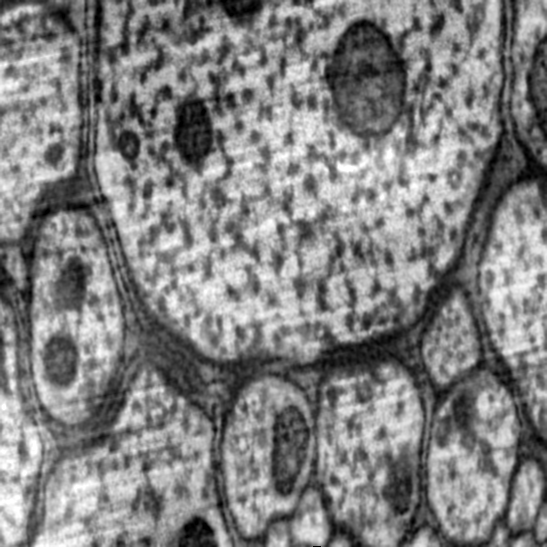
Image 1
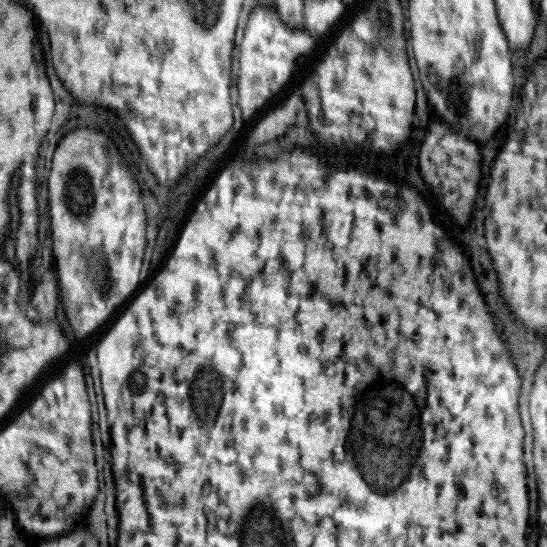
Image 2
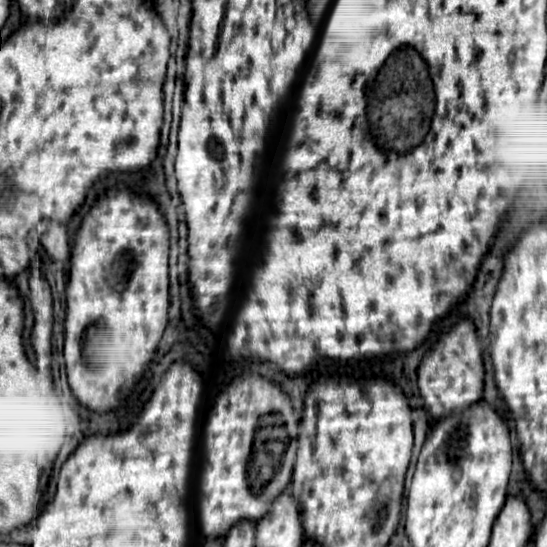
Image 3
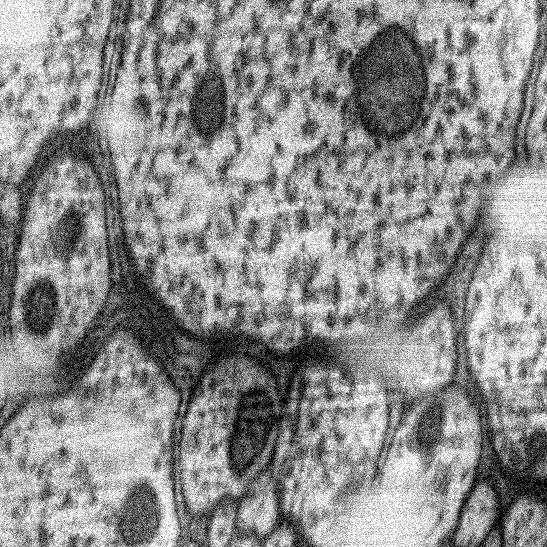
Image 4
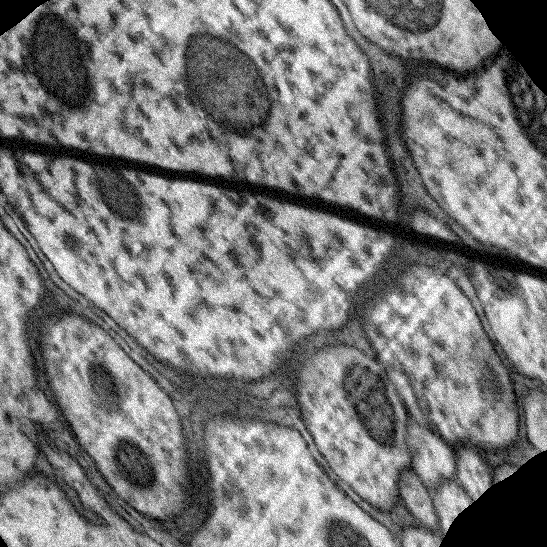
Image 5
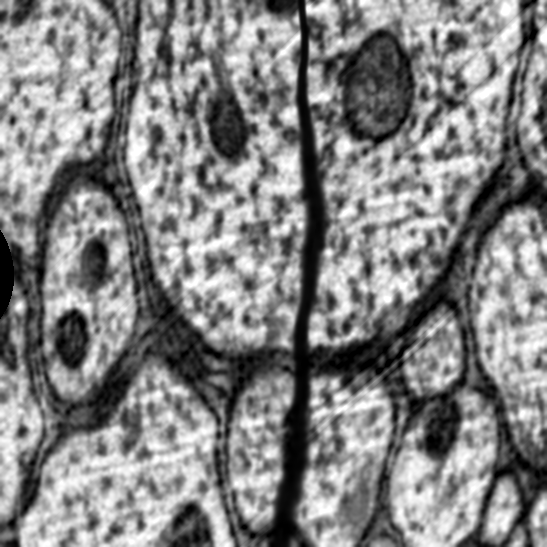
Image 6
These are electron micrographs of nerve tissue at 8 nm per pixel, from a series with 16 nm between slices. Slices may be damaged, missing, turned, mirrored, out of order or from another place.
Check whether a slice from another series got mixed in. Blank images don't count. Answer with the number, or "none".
none

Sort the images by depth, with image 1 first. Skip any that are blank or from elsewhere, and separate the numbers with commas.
1, 2, 3, 4, 5, 6

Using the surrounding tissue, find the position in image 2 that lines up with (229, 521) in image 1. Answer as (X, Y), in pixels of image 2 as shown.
(241, 24)

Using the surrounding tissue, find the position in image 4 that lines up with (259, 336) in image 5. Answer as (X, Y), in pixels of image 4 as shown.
(218, 301)

